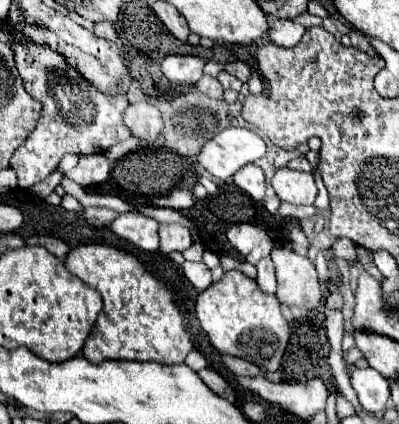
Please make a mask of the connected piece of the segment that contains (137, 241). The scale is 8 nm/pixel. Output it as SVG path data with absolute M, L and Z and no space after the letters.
M122 213L112 223L112 231L142 251L158 251L158 221L140 213Z

